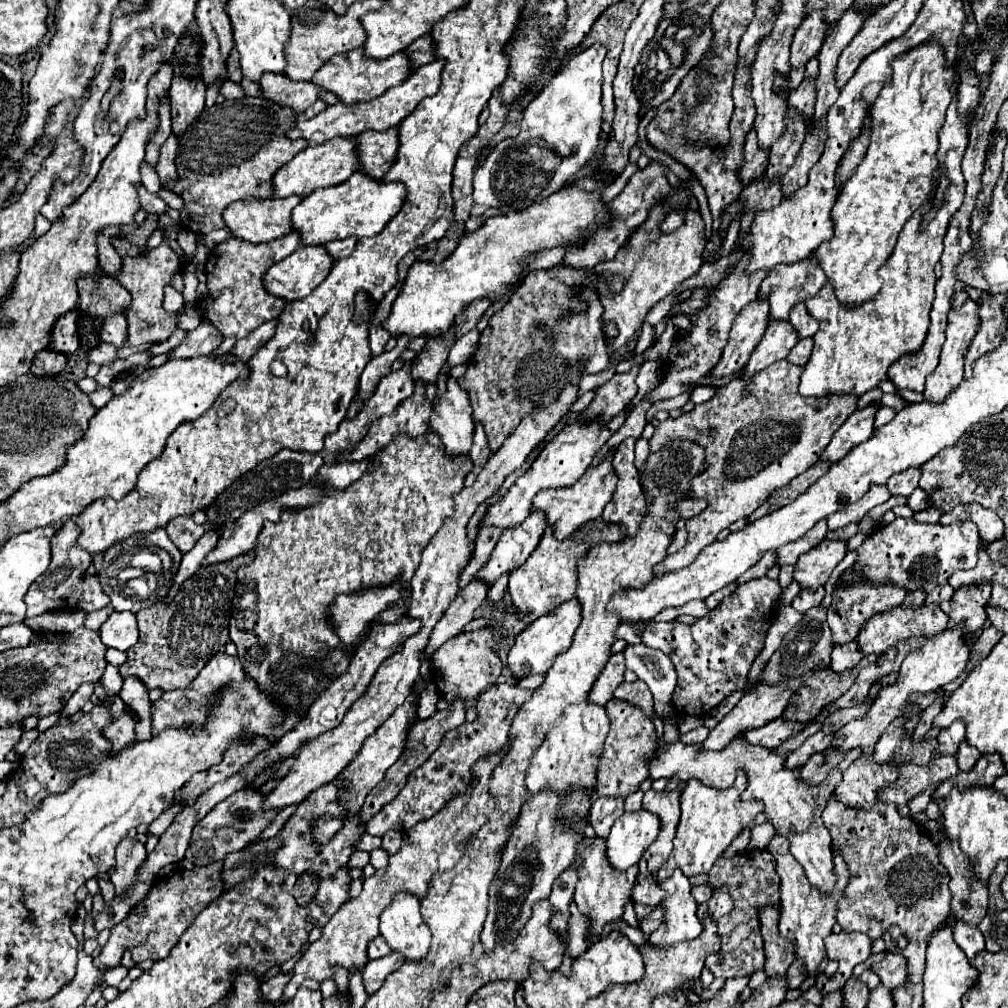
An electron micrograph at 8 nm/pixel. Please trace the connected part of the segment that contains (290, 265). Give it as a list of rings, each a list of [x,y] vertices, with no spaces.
[[[301,245],[265,273],[265,289],[287,301],[305,299],[329,275],[335,259],[325,245]]]

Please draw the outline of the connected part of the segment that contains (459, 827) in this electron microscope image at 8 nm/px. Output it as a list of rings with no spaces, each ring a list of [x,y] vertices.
[[[501,749],[499,755],[495,753],[495,755],[489,755],[487,759],[481,759],[473,767],[475,783],[467,787],[465,795],[457,795],[455,799],[449,801],[447,807],[443,807],[443,811],[439,811],[427,821],[417,823],[405,833],[403,845],[395,855],[389,857],[389,865],[385,869],[377,869],[371,879],[365,879],[361,895],[339,907],[339,911],[323,927],[321,939],[311,943],[307,953],[295,963],[293,977],[287,983],[285,993],[283,993],[283,1001],[293,999],[295,991],[301,987],[305,979],[315,979],[319,983],[325,979],[333,979],[333,967],[337,965],[345,967],[347,971],[363,969],[369,961],[367,957],[369,941],[379,937],[379,917],[385,911],[385,907],[389,907],[389,903],[393,901],[393,895],[403,891],[403,893],[411,893],[423,899],[431,887],[431,879],[437,873],[439,863],[441,863],[441,871],[447,871],[449,867],[457,865],[457,859],[461,859],[463,855],[461,843],[469,843],[473,833],[485,823],[487,815],[493,813],[495,801],[489,795],[487,783],[493,773],[493,767],[497,767],[503,755],[505,755],[505,749]]]

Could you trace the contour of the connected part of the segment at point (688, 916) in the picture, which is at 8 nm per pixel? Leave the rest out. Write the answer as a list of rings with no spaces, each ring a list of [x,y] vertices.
[[[675,871],[667,881],[657,883],[667,891],[667,897],[661,903],[667,913],[663,925],[649,935],[649,943],[665,949],[675,943],[697,939],[703,933],[703,925],[695,915],[697,901],[691,895],[689,879],[681,871]]]

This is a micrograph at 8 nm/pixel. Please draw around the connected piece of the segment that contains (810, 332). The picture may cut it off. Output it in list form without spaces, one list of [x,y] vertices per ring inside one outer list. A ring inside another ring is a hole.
[[[799,303],[793,307],[791,315],[789,315],[789,323],[793,325],[793,329],[797,331],[799,339],[805,339],[805,337],[813,337],[819,329],[819,325],[809,317],[807,309],[805,309],[805,303]]]

